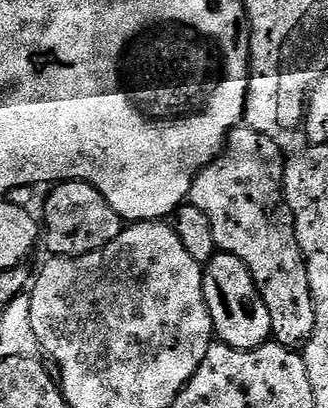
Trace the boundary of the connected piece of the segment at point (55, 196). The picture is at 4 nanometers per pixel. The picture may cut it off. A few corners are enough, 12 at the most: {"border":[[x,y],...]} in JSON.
{"border":[[90,183],[45,199],[43,247],[70,259],[106,247],[123,220]]}

